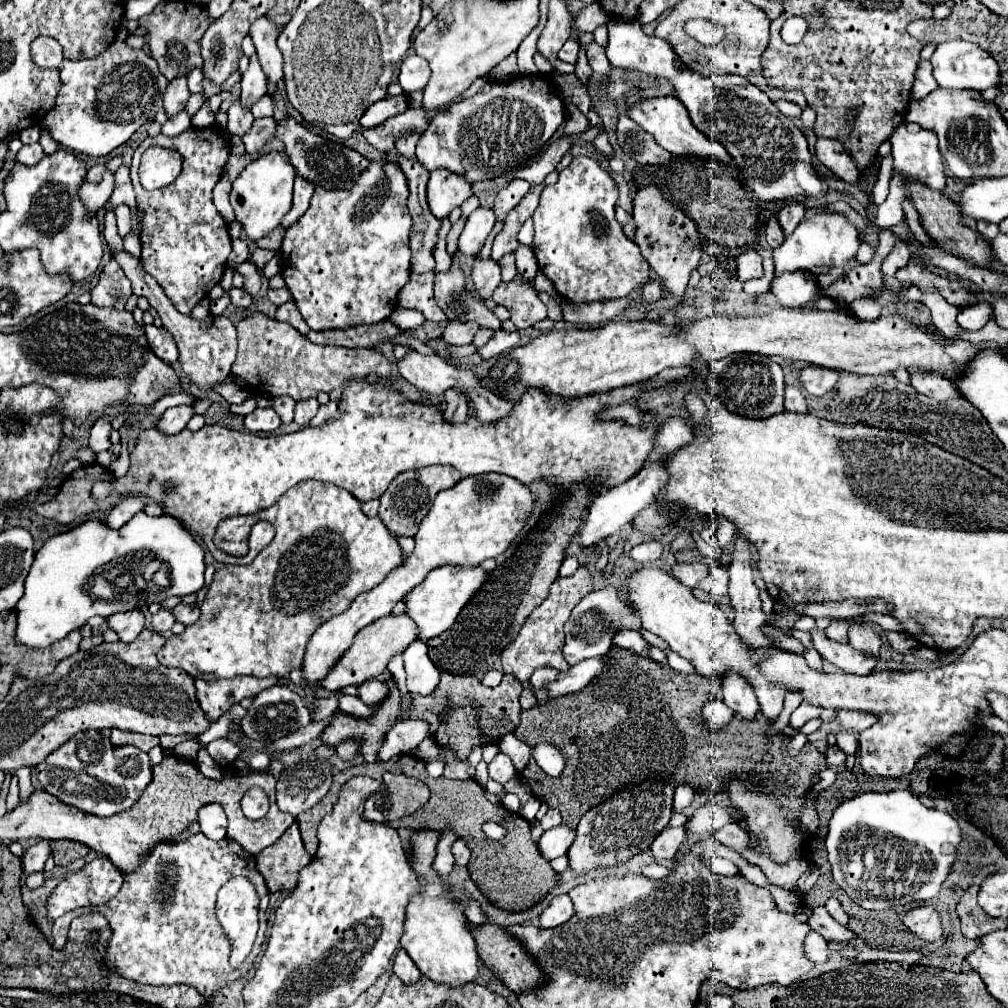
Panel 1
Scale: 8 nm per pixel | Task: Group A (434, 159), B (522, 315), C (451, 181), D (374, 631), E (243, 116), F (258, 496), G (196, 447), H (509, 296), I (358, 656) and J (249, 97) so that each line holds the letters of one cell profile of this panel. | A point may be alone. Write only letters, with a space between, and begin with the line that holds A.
A
B H
C
D I
E
F G
J

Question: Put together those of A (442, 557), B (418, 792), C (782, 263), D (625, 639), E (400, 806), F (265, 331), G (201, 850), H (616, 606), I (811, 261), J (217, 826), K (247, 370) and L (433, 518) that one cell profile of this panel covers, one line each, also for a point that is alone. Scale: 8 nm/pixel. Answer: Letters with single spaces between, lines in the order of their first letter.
A L
B E
C I
D
F K
G
H
J

